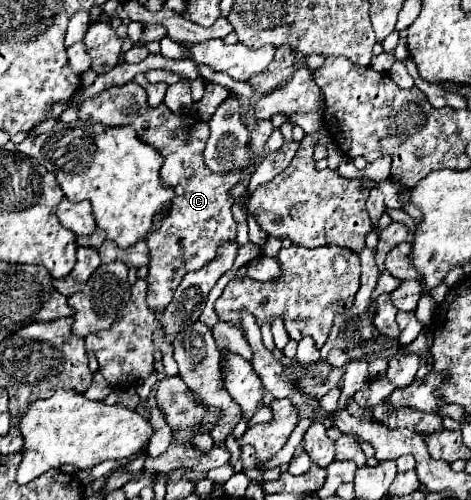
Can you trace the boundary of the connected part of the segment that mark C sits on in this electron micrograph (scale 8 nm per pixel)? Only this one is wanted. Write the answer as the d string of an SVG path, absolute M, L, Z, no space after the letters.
M136 82L112 86L94 98L84 100L78 106L78 120L96 122L104 126L132 126L142 142L156 146L164 156L160 170L162 182L172 186L176 196L172 210L166 214L158 230L152 230L146 238L150 250L148 264L148 306L168 306L180 280L186 272L198 270L208 264L222 242L236 238L236 222L232 218L232 188L240 180L240 170L228 174L216 174L204 166L204 146L208 140L208 122L200 122L192 114L176 114L164 102L150 106L146 90Z

